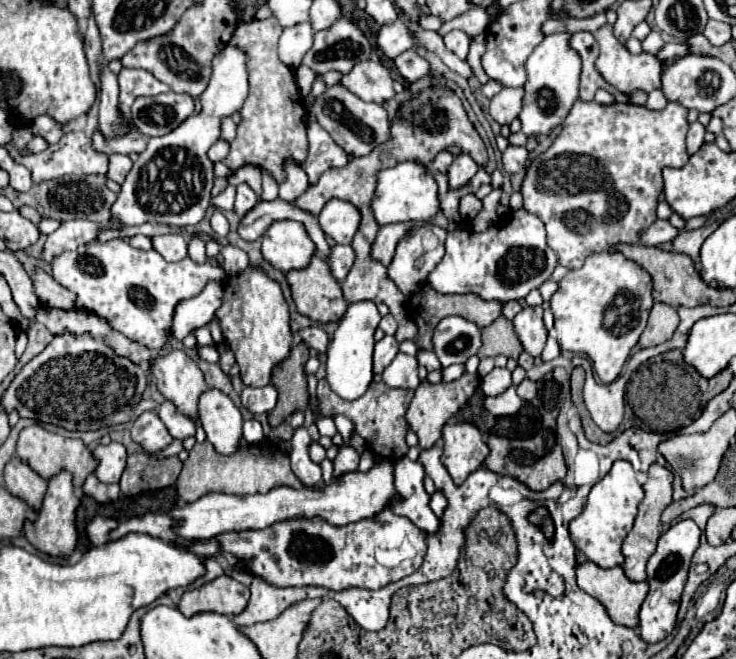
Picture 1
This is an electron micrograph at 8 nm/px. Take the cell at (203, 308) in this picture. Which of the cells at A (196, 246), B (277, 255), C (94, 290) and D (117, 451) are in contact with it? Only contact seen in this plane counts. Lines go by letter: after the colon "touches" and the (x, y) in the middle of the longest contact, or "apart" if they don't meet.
A: apart
B: apart
C: touches (189, 298)
D: apart

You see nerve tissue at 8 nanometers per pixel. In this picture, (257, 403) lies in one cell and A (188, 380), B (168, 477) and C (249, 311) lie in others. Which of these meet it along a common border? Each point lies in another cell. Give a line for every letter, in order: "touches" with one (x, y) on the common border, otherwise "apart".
A: apart
B: apart
C: touches (257, 386)

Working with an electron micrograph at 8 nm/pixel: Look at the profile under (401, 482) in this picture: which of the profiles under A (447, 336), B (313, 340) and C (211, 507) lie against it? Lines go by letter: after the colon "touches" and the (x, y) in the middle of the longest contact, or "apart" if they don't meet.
A: apart
B: apart
C: touches (394, 485)

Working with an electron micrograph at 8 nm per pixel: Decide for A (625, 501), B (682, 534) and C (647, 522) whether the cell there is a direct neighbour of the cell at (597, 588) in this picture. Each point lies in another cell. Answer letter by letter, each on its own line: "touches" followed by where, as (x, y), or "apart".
A: touches (603, 568)
B: touches (642, 603)
C: touches (629, 578)

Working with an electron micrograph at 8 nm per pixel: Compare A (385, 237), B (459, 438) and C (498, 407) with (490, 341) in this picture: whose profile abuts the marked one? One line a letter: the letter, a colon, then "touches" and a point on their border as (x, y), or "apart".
A: apart
B: apart
C: apart

